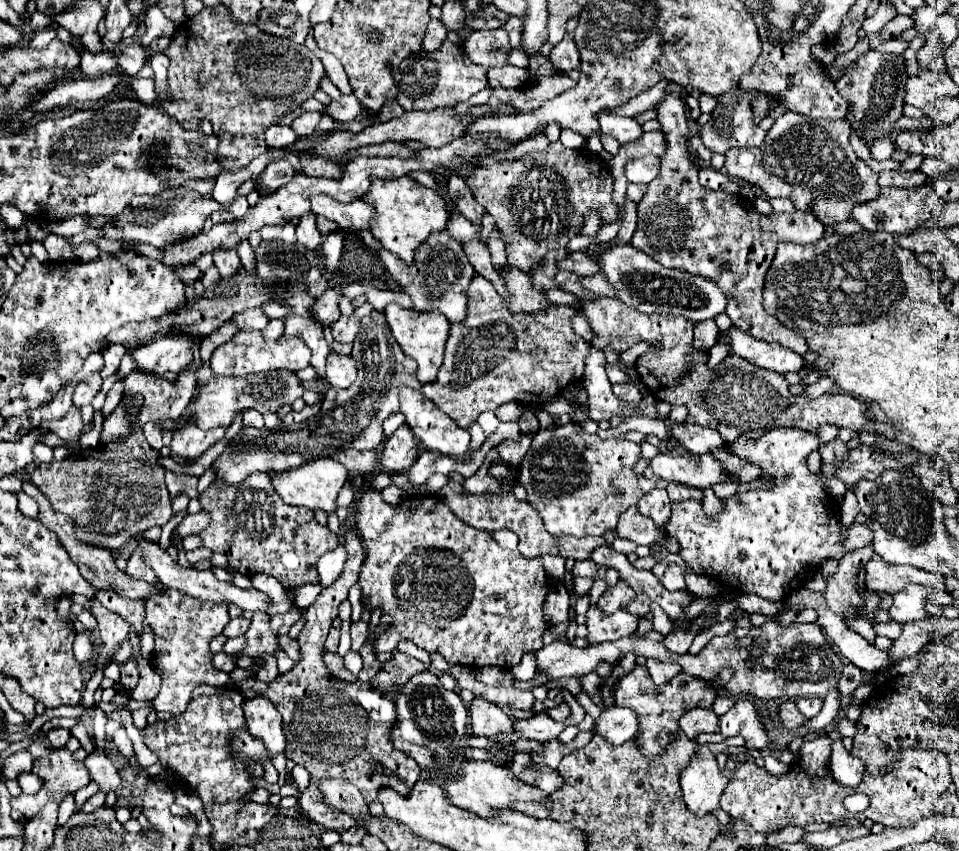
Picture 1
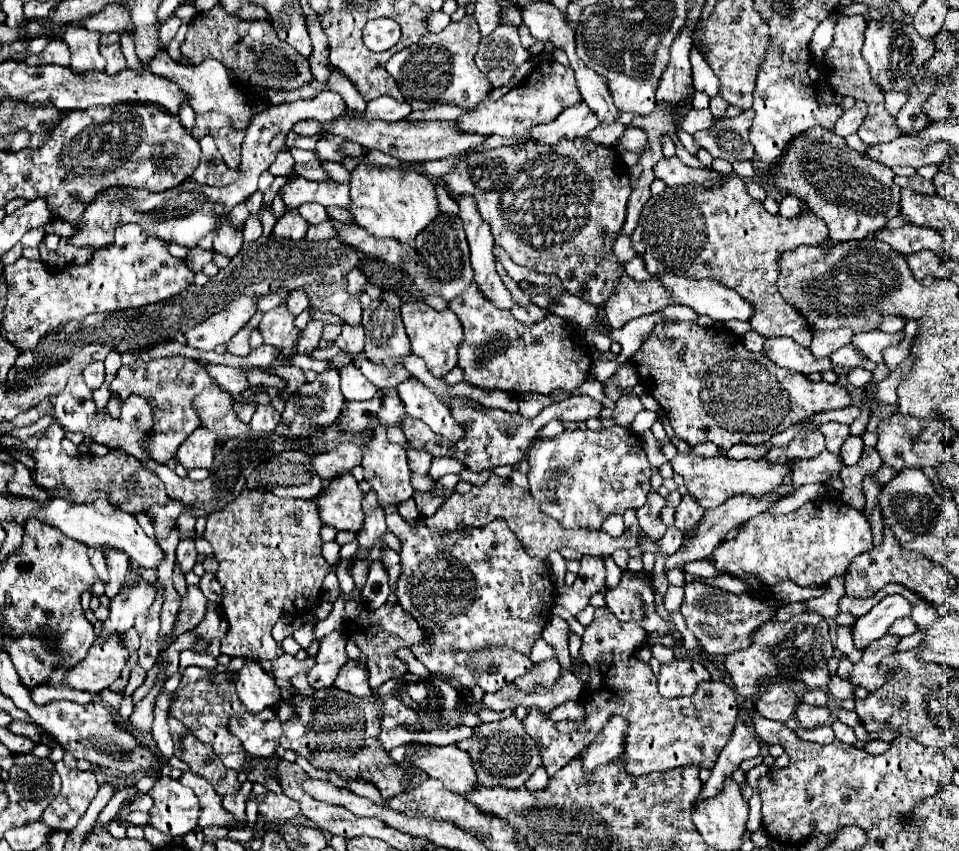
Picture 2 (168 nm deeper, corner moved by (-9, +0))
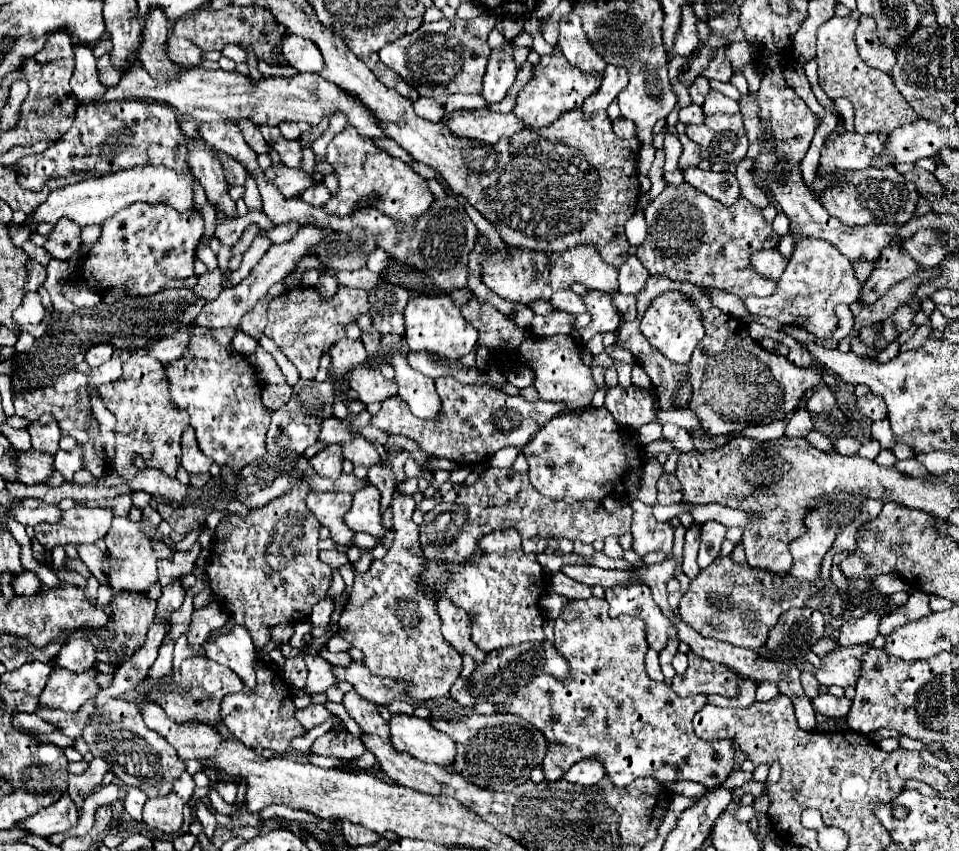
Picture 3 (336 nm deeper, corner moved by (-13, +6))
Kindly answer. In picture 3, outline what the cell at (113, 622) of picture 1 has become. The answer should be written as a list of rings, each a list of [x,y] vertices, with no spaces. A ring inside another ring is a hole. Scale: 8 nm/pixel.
[[[57,666],[49,674],[49,680],[47,680],[45,690],[41,692],[39,704],[73,712],[81,704],[97,696],[97,692],[101,690],[101,686],[97,684],[97,676],[99,676],[97,666],[81,674],[73,674],[71,670]]]

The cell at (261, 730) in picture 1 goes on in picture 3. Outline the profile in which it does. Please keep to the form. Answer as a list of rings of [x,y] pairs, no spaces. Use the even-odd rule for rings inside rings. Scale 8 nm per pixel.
[[[241,626],[227,636],[215,636],[213,640],[205,642],[207,658],[229,666],[237,676],[241,676],[247,688],[255,688],[255,664],[257,664],[257,650],[249,638],[249,632]]]

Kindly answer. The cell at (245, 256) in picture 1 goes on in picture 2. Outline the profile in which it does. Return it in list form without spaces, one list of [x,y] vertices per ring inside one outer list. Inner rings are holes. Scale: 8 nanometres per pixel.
[[[249,214],[249,218],[245,220],[245,226],[243,226],[243,238],[245,238],[245,242],[257,240],[257,236],[261,236],[261,234],[263,234],[263,230],[261,230],[259,214]]]

